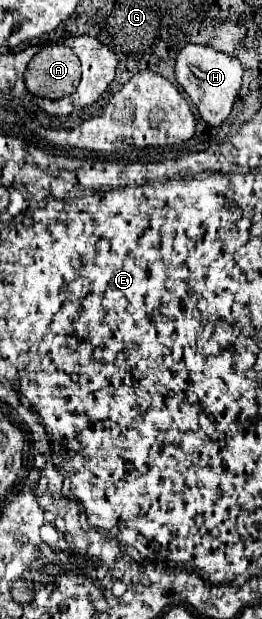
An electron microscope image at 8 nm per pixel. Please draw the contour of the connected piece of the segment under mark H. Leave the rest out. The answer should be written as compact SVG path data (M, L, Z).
M186 45L176 55L176 81L192 99L200 117L212 127L222 125L230 115L242 83L242 71L244 69L238 59L218 53L212 47L204 47L204 45Z

